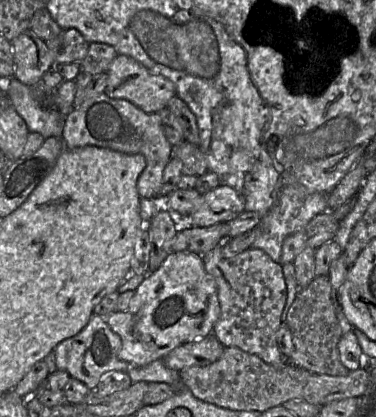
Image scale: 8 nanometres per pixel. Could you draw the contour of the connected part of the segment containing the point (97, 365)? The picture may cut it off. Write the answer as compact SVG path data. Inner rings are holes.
M93 315L77 335L63 340L55 347L57 369L66 371L70 377L84 383L92 392L103 375L113 371L127 372L130 368L127 362L118 357L121 339L111 330L106 318Z

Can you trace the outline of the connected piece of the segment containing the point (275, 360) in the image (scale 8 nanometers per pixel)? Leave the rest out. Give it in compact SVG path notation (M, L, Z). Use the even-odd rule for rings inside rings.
M223 243L203 254L204 268L216 281L221 314L213 327L213 334L224 347L236 347L249 354L254 354L267 364L285 367L286 358L277 345L276 333L282 321L281 314L285 307L287 288L282 265L274 262L263 250L250 247L232 257L223 254Z

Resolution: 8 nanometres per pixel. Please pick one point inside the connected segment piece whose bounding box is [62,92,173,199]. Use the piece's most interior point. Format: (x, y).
(117, 124)

